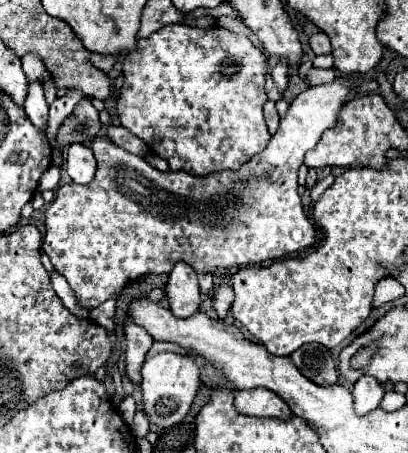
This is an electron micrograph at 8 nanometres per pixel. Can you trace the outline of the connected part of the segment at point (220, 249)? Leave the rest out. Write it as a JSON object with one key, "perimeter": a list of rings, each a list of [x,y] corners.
{"perimeter":[[[338,77],[332,83],[308,87],[302,91],[292,101],[286,117],[280,119],[280,127],[270,137],[266,149],[236,171],[228,169],[204,177],[196,177],[186,171],[158,171],[142,157],[116,147],[108,139],[96,139],[92,143],[92,151],[98,161],[96,177],[88,185],[64,185],[60,189],[62,201],[58,201],[56,191],[56,199],[44,213],[44,253],[66,277],[80,305],[94,309],[104,301],[114,299],[130,281],[136,281],[144,275],[168,275],[180,259],[190,263],[198,273],[220,273],[234,267],[254,267],[258,263],[280,259],[310,247],[316,239],[316,229],[306,219],[300,195],[296,191],[298,167],[304,163],[306,151],[310,151],[320,141],[322,133],[336,127],[340,109],[350,99],[352,89],[354,83],[350,79]]]}

